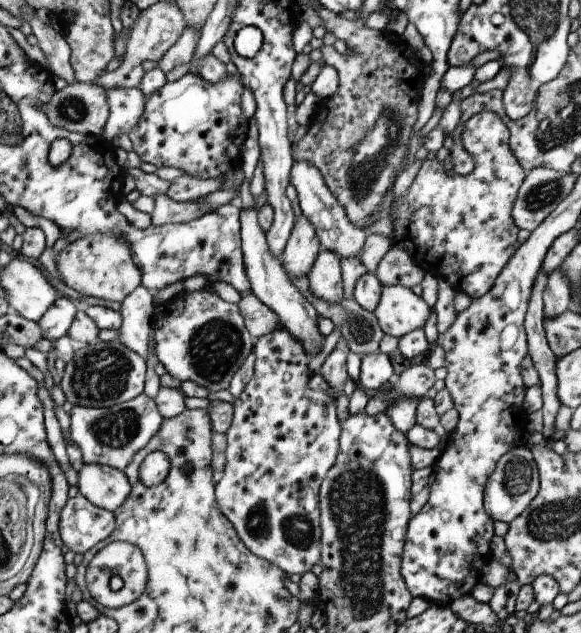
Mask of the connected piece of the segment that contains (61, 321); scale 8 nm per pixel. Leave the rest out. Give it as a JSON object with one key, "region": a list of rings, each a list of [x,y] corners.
{"region":[[[65,295],[57,296],[36,321],[41,338],[53,343],[61,335],[67,334],[79,308],[74,301],[67,300]]]}

